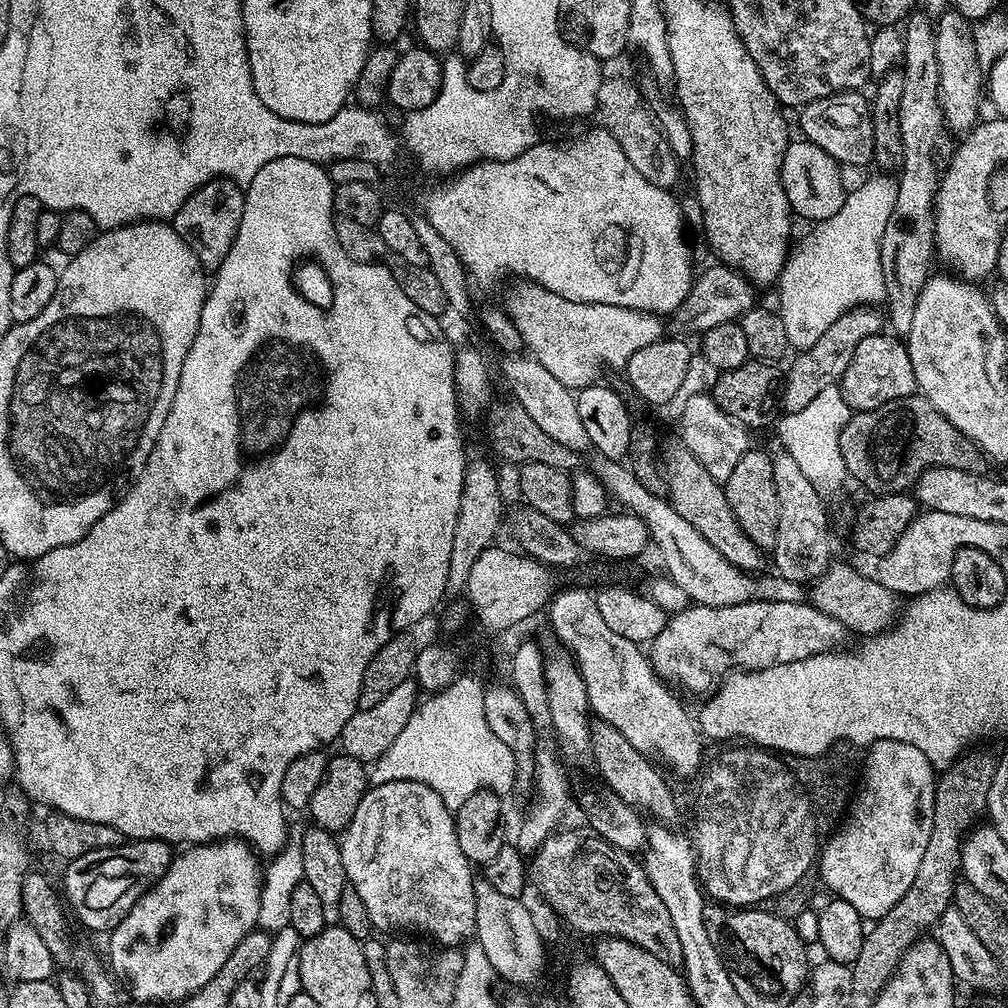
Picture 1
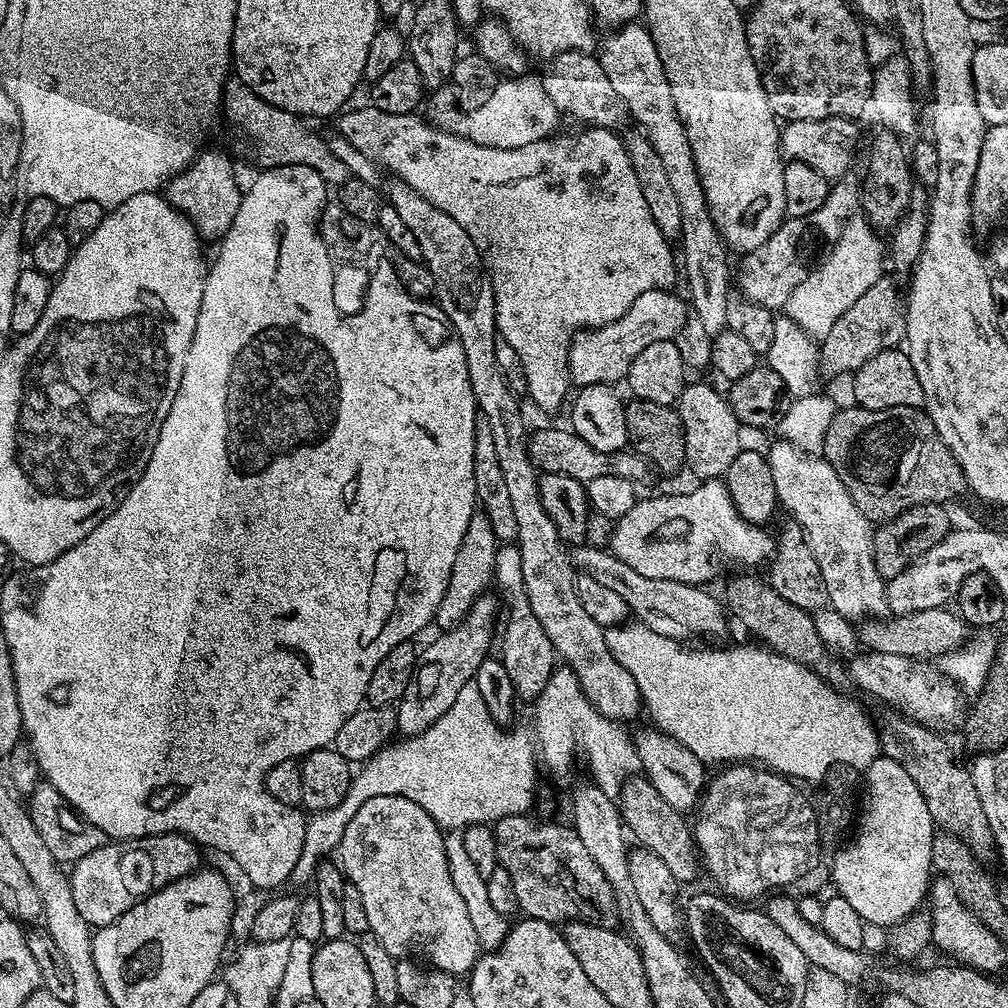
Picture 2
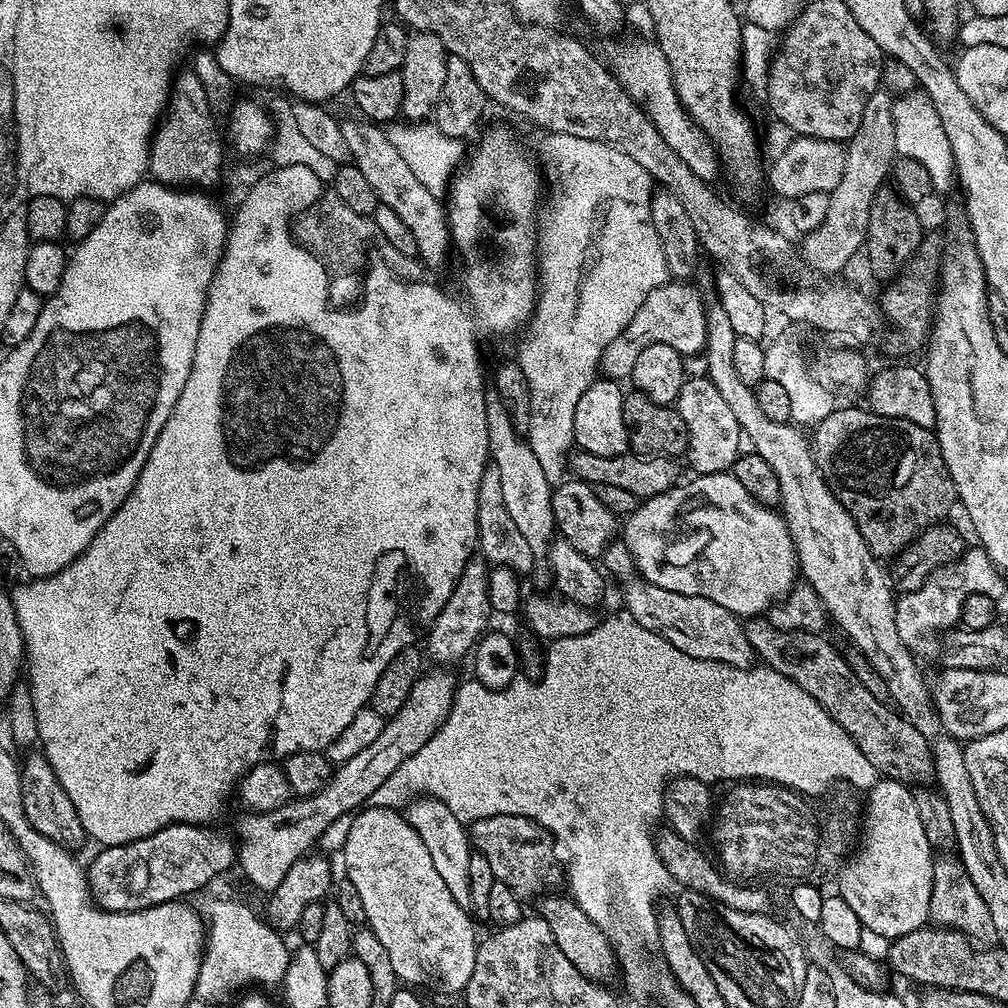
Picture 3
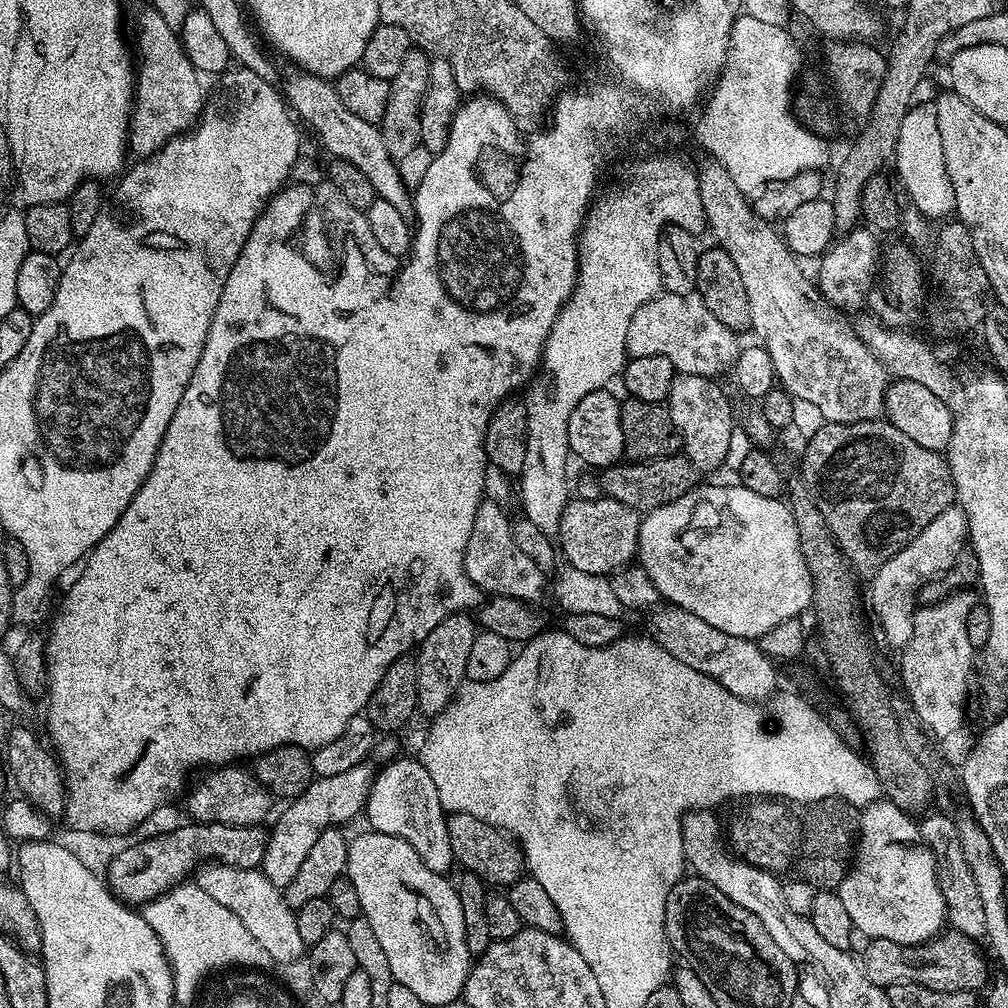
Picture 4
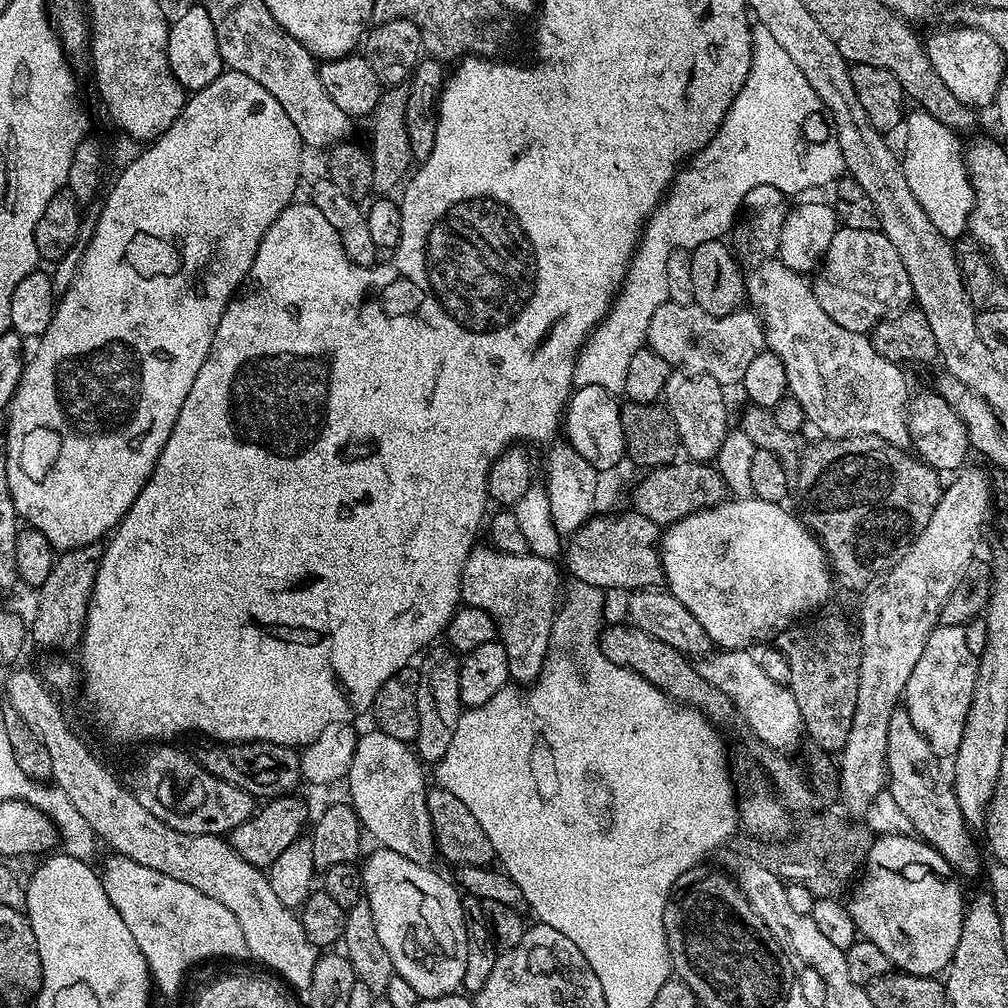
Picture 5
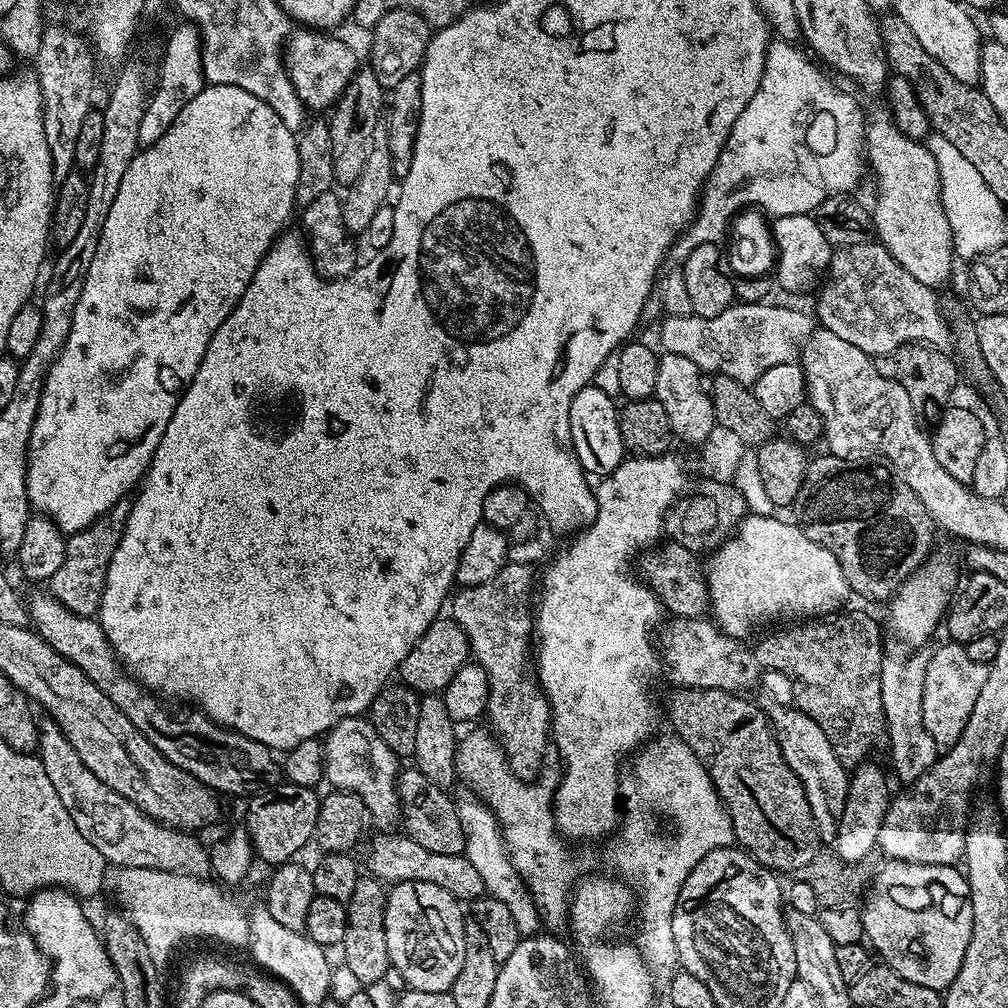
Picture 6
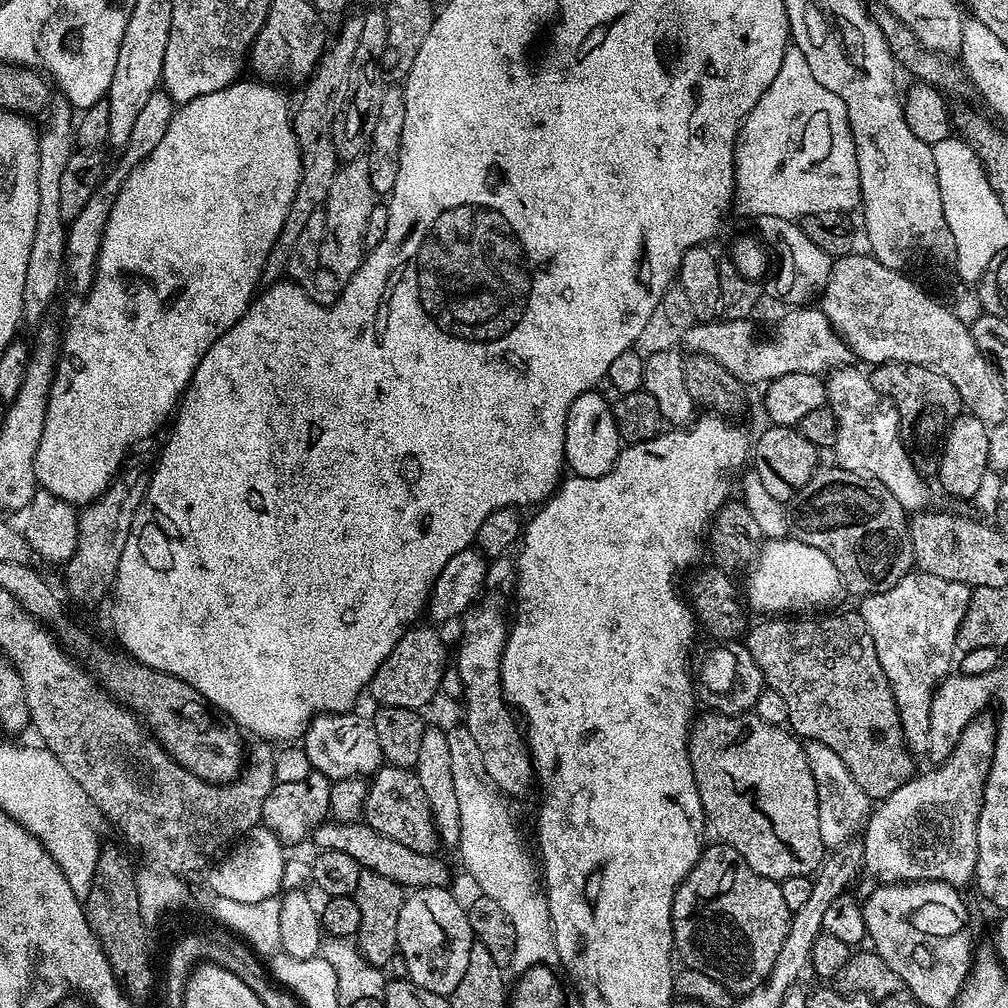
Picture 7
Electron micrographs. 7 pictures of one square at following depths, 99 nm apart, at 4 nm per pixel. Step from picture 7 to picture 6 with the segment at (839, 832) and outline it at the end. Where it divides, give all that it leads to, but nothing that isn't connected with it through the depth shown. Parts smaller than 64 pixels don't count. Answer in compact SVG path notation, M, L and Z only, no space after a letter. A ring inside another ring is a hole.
M772 704L766 715L776 733L776 741L780 744L782 758L798 774L802 782L802 790L806 790L806 802L810 802L810 814L814 814L816 832L821 841L832 842L836 839L836 823L846 802L850 772L846 765L840 761L834 746L830 746L830 738L822 731L822 726L814 722L805 712L795 706Z

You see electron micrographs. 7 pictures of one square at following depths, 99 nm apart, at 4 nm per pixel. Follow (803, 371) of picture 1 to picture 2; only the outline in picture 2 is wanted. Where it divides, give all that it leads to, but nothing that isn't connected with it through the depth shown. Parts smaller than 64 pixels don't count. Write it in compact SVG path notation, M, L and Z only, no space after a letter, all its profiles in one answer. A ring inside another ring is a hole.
M888 274L881 276L836 322L830 332L819 341L819 371L825 376L840 376L843 372L855 374L874 354L887 348L900 348L906 334L905 297L896 289Z

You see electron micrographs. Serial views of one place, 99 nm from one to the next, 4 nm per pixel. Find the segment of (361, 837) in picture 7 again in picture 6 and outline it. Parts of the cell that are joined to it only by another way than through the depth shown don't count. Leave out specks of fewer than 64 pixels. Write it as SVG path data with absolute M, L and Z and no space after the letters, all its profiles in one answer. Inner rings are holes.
M380 830L368 844L368 868L375 879L391 886L398 882L417 880L418 882L434 882L434 886L442 886L450 895L461 902L471 902L485 895L484 882L478 870L463 854L434 854L434 850L426 850L426 846L418 846L407 834L399 834L392 830Z

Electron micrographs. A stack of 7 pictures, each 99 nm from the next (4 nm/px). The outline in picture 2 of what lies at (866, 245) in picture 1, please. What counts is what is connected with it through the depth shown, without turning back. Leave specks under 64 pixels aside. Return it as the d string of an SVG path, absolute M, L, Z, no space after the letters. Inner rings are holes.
M857 214L844 224L843 232L833 241L832 250L824 262L808 272L806 278L790 294L785 315L795 321L815 340L824 339L830 327L838 320L884 274L882 260L886 252L877 237L877 231L869 224L867 217Z

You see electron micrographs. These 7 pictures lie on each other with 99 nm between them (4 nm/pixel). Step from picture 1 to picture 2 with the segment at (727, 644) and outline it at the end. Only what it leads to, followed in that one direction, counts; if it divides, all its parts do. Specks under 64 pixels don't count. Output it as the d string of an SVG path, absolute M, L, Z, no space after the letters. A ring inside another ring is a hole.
M871 650L861 651L846 664L846 672L853 676L866 691L894 704L903 715L917 720L928 728L943 729L943 724L952 724L961 719L965 711L961 689L955 681L948 679L937 667L921 662L911 656L886 654ZM961 696L961 697L960 697ZM964 708L964 709L963 709ZM961 711L961 712L960 712Z

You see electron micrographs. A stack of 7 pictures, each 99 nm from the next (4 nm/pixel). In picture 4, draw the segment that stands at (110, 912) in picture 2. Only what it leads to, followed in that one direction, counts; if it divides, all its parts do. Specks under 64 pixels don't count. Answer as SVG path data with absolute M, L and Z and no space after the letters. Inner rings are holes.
M187 823L173 832L140 840L137 844L129 843L128 848L110 862L106 871L106 883L117 900L129 906L143 906L158 899L177 884L185 883L205 862L229 864L239 868L260 868L265 863L269 833L261 825Z

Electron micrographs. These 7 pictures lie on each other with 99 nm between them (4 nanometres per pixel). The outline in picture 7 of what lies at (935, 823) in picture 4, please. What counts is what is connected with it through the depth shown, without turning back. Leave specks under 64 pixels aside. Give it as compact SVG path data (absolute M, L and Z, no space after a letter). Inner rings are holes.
M919 570L904 575L898 586L890 586L890 590L870 594L859 601L860 617L866 622L866 630L870 630L870 638L874 638L874 650L878 650L878 662L882 662L882 670L892 687L894 702L898 706L898 718L902 722L902 734L909 752L922 754L928 752L930 746L930 702L934 698L937 686L944 681L954 668L954 657L957 655L956 635L962 626L962 618L968 609L972 597L972 588L962 582L947 581Z

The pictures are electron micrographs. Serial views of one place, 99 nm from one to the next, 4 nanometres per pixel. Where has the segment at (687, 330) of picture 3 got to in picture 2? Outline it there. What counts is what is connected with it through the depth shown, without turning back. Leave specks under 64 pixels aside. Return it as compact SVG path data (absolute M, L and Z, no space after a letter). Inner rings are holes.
M655 288L646 290L630 306L622 318L600 328L580 330L571 337L568 346L568 375L573 385L585 388L591 384L619 385L627 377L630 362L638 358L641 350L654 342L676 340L683 330L684 323L690 320L690 308L675 296L675 291Z

